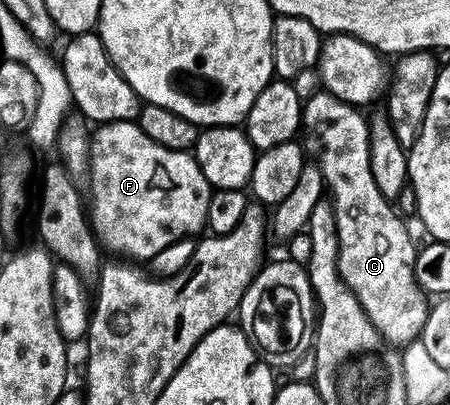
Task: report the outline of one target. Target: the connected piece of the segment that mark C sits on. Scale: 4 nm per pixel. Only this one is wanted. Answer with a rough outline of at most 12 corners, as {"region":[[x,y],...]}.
{"region":[[317,93],[300,134],[334,207],[338,275],[395,348],[431,308],[370,123]]}

